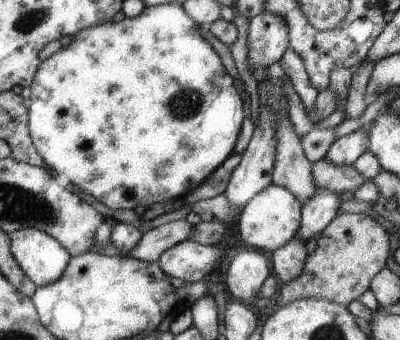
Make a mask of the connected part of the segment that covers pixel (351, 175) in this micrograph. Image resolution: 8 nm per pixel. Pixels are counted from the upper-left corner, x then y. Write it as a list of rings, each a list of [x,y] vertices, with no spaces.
[[[325,159],[311,163],[310,176],[316,188],[336,193],[355,191],[366,181],[351,166],[333,165]]]

